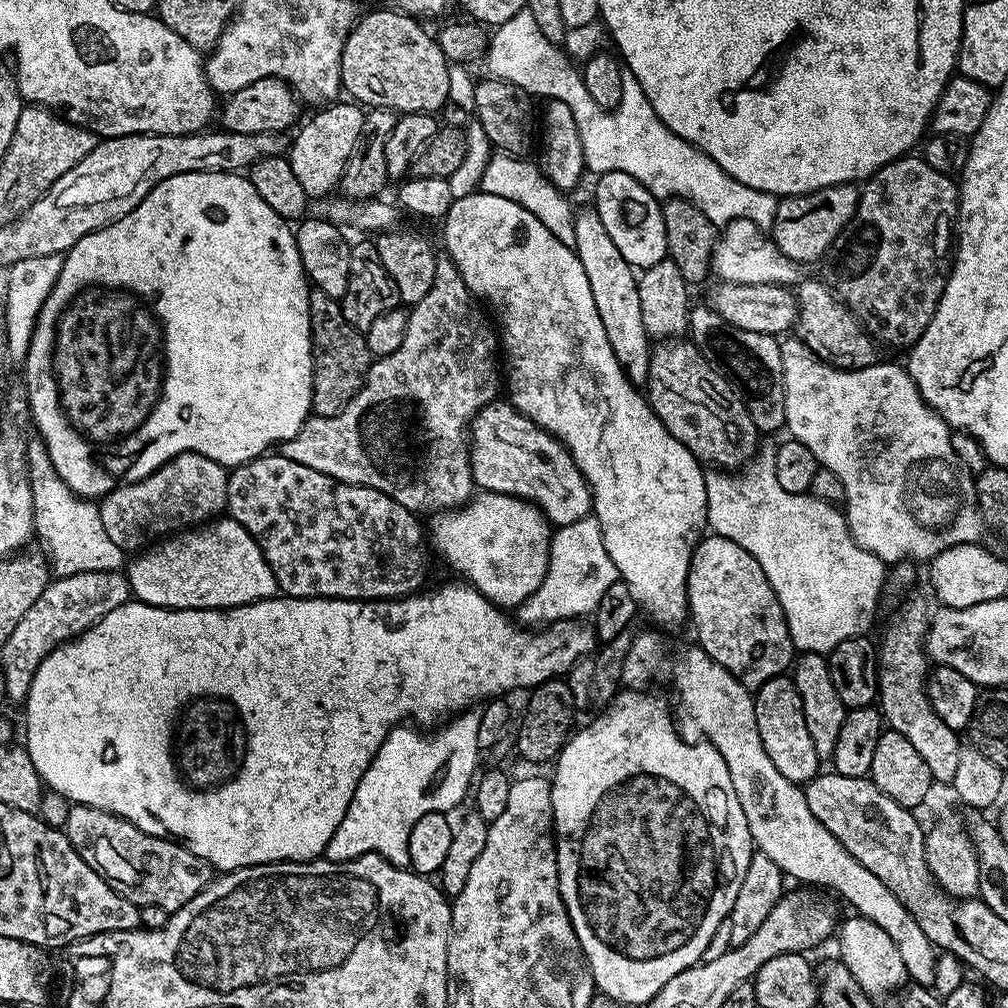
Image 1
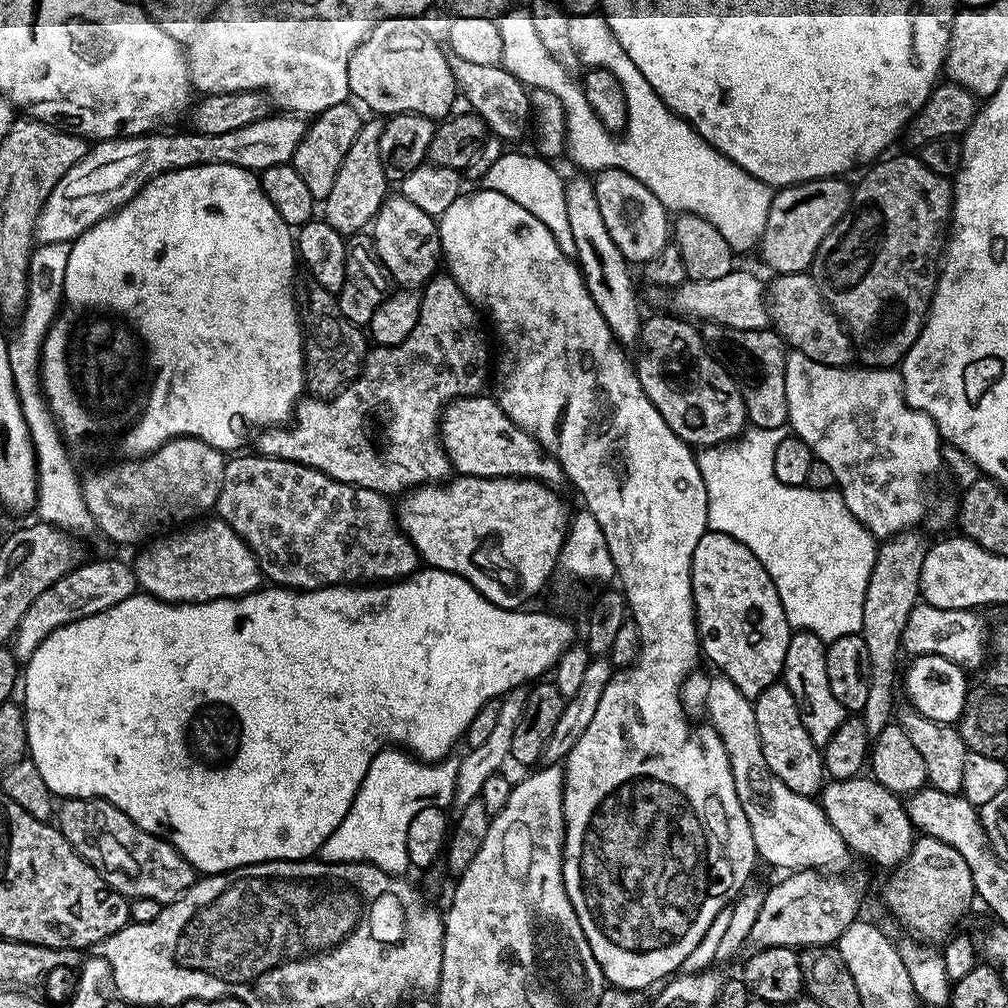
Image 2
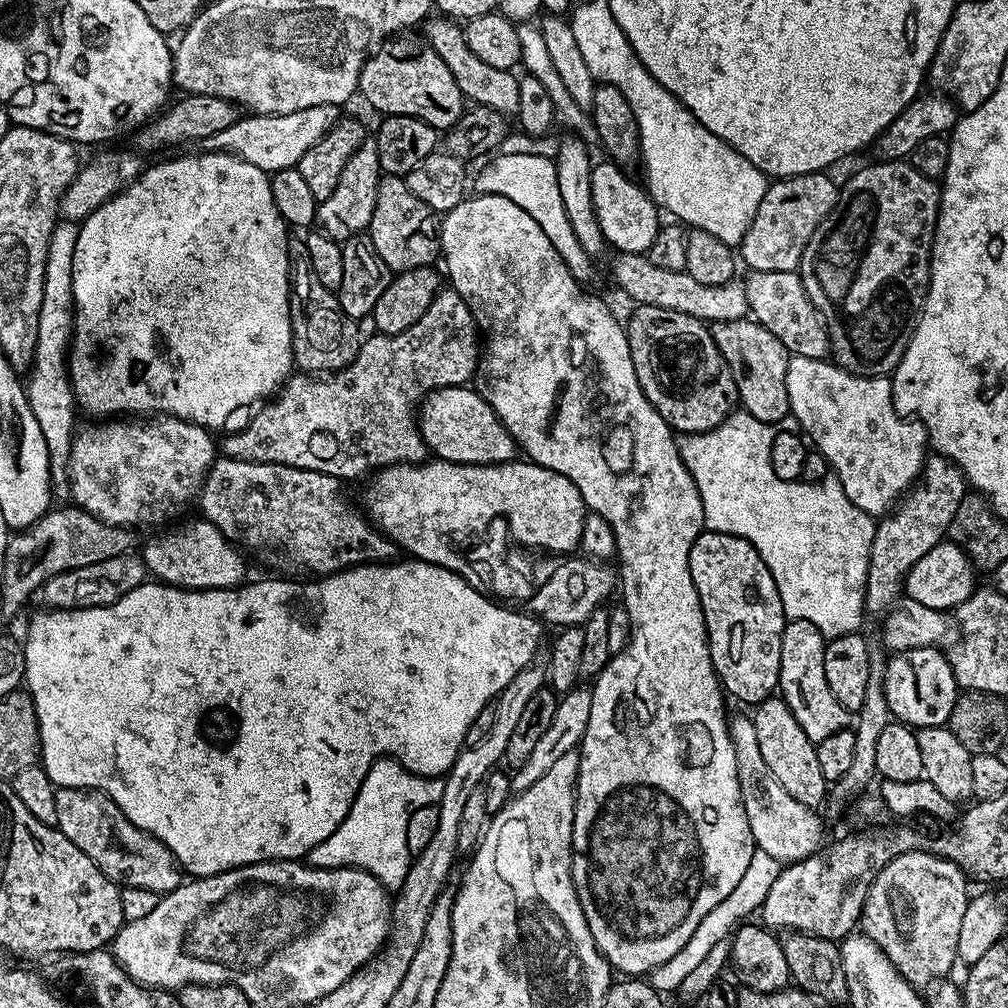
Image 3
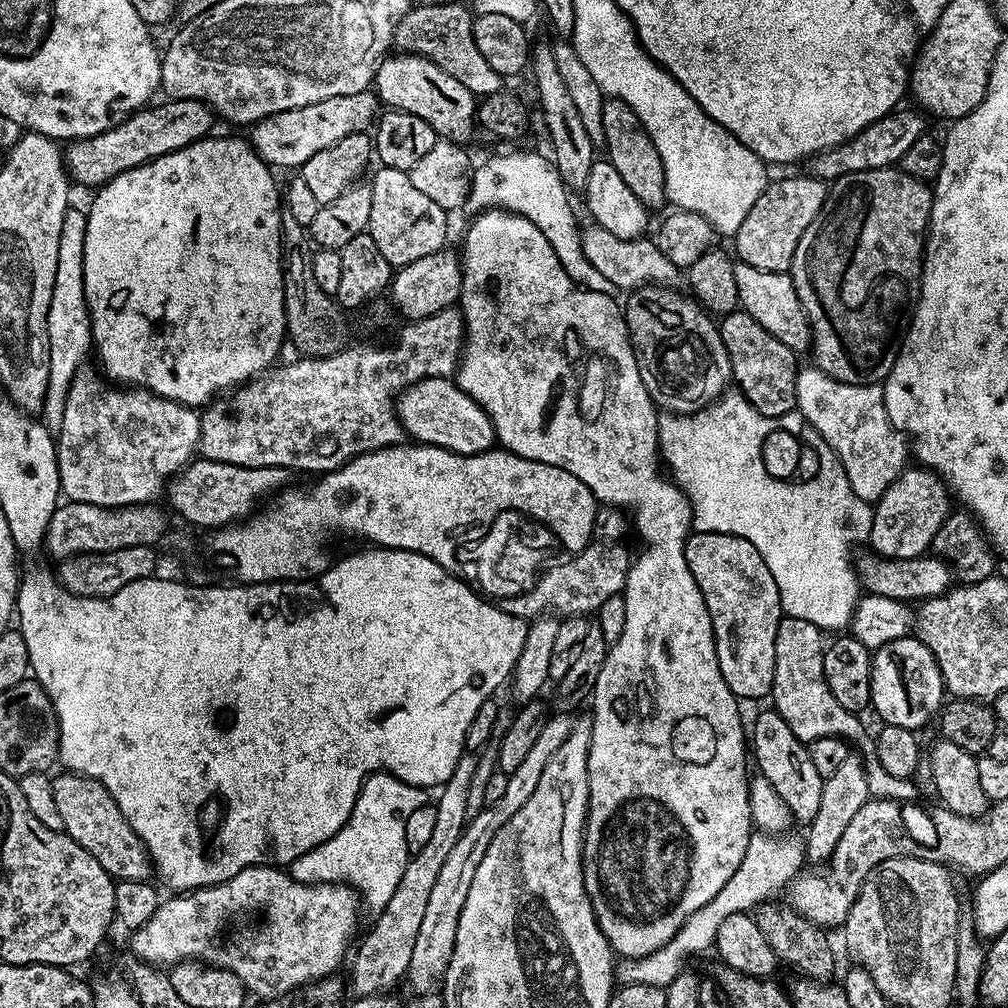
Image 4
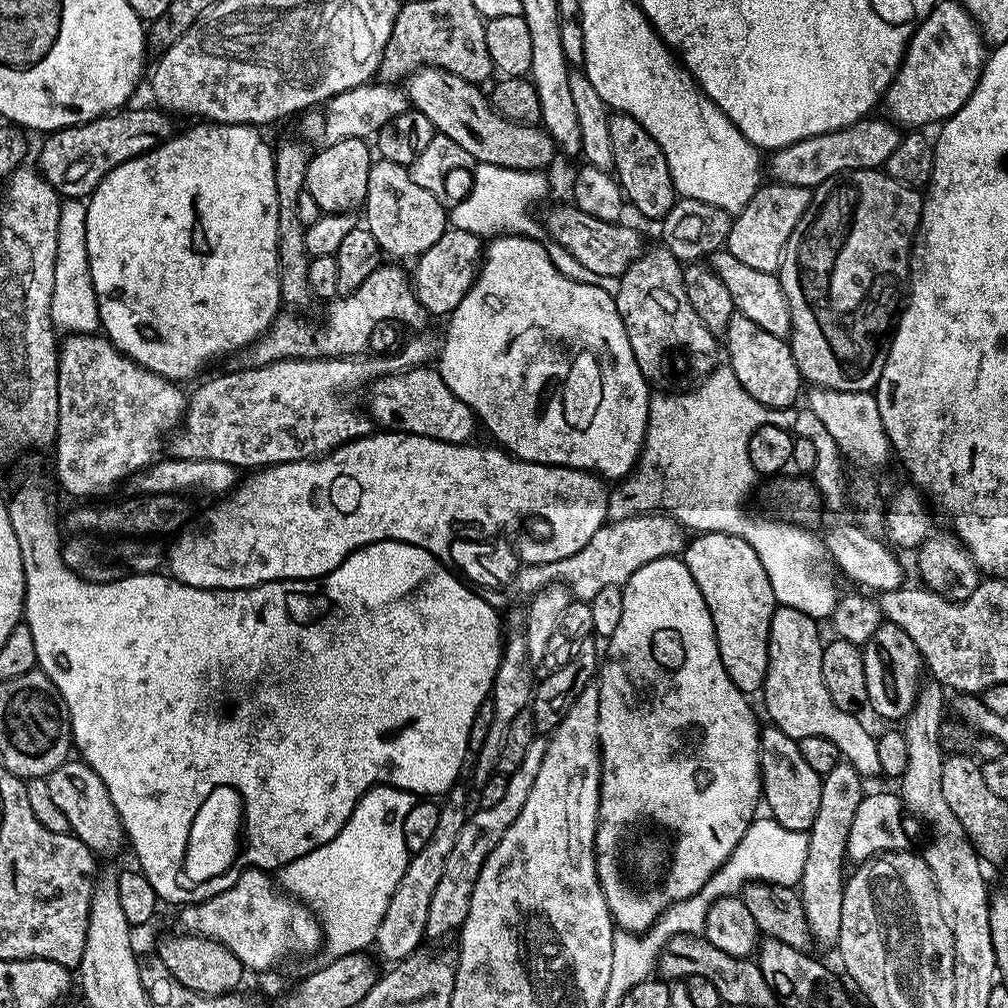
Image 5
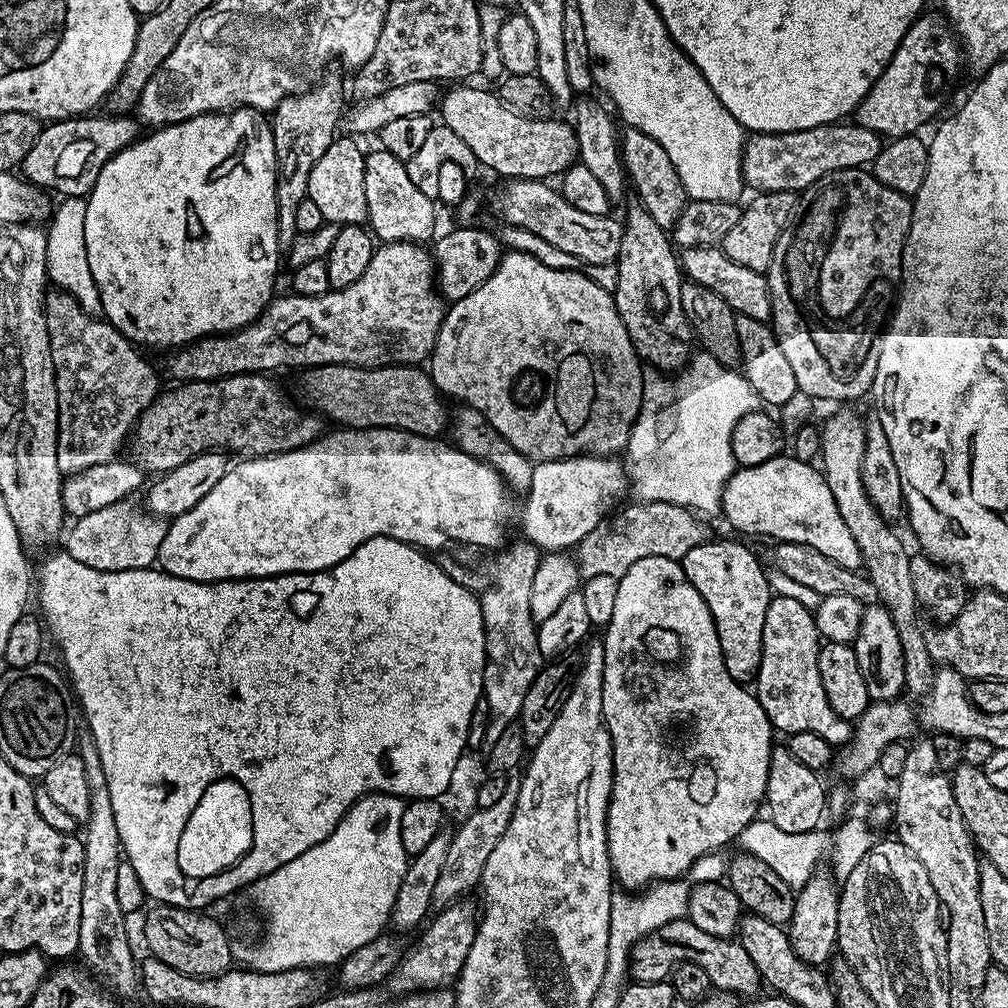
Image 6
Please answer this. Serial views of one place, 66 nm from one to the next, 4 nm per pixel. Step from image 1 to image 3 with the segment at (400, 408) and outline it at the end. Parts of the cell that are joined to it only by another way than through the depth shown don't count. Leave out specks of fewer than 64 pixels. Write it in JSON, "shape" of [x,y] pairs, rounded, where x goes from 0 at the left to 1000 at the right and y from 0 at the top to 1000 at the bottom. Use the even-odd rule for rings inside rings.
{"shape":[[[444,284],[434,290],[419,315],[412,319],[407,325],[391,333],[378,330],[370,330],[369,334],[362,336],[357,342],[355,351],[347,363],[343,363],[339,369],[331,369],[322,372],[320,375],[314,375],[310,371],[291,371],[286,374],[281,385],[269,399],[263,400],[258,410],[243,423],[239,429],[234,429],[231,433],[226,433],[220,437],[220,448],[223,453],[231,456],[247,456],[248,458],[260,458],[261,460],[283,460],[293,464],[303,464],[318,468],[324,472],[336,472],[338,477],[353,476],[356,472],[364,473],[379,464],[385,464],[388,460],[415,460],[426,455],[427,449],[424,440],[422,440],[417,423],[415,420],[415,406],[417,398],[436,385],[445,385],[446,383],[460,383],[465,380],[464,377],[473,372],[474,362],[476,360],[476,351],[478,348],[478,334],[475,325],[472,324],[472,316],[466,312],[466,304],[458,300],[458,296],[452,291],[451,286]]]}

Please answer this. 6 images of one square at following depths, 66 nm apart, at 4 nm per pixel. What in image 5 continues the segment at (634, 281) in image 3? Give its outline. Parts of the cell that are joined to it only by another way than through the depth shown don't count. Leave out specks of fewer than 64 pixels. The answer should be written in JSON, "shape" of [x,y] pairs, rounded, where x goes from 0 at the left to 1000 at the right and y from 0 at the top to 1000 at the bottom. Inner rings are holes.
{"shape":[[[569,204],[552,206],[544,214],[542,230],[549,239],[557,242],[590,273],[616,275],[619,269],[636,253],[635,234],[619,220],[597,220],[597,216],[585,216]]]}

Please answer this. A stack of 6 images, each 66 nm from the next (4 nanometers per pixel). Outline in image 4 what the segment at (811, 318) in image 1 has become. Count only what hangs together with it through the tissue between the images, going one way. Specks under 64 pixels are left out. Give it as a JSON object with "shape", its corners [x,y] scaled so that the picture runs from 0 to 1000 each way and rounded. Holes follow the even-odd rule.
{"shape":[[[733,260],[727,261],[726,268],[728,280],[732,284],[732,302],[736,309],[744,312],[744,315],[748,315],[756,327],[768,331],[776,343],[791,351],[801,350],[806,339],[806,328],[796,308],[796,300],[792,300],[785,273],[782,270],[751,268],[748,264]]]}

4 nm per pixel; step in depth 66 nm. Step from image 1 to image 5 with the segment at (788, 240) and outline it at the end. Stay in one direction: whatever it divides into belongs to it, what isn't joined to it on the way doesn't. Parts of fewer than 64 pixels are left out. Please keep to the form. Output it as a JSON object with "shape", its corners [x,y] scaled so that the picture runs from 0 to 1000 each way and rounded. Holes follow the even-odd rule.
{"shape":[[[769,181],[755,182],[748,196],[740,200],[735,210],[729,211],[720,248],[732,256],[732,260],[744,264],[747,268],[760,268],[773,271],[774,261],[780,248],[780,240],[784,232],[788,232],[788,224],[800,212],[806,199],[807,188],[796,185],[784,185]]]}

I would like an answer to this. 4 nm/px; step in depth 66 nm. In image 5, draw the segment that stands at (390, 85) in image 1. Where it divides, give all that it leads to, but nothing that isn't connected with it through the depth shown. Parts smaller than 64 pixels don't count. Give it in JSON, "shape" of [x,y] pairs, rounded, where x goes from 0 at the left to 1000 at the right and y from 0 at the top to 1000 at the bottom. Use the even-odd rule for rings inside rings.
{"shape":[[[416,67],[403,80],[406,104],[427,117],[430,128],[442,137],[450,137],[458,149],[463,149],[473,163],[506,166],[510,169],[530,170],[543,168],[543,163],[554,148],[547,134],[539,126],[511,123],[494,114],[485,96],[476,92],[471,83],[462,81],[438,67]]]}

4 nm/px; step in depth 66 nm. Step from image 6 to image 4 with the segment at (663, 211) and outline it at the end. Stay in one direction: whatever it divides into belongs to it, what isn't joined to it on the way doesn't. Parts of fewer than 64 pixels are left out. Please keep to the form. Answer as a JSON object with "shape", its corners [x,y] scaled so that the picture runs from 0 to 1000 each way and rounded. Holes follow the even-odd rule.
{"shape":[[[603,97],[597,105],[597,133],[599,141],[598,150],[601,149],[601,158],[607,162],[609,169],[621,180],[621,185],[629,190],[629,194],[644,208],[655,206],[661,202],[661,181],[659,180],[659,166],[653,157],[653,149],[641,133],[637,121],[629,109],[620,100]]]}

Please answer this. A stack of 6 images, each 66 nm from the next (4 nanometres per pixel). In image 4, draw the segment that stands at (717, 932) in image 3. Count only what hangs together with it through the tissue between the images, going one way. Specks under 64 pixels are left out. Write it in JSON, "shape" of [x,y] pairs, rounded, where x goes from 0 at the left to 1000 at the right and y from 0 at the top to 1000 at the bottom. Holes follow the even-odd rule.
{"shape":[[[758,825],[747,826],[732,863],[716,883],[694,903],[689,904],[671,924],[669,931],[658,937],[653,943],[643,948],[616,953],[609,962],[610,973],[617,978],[633,975],[662,979],[672,966],[678,963],[679,954],[685,948],[700,941],[703,943],[709,938],[712,920],[720,910],[732,905],[745,904],[767,890],[764,888],[768,885],[775,886],[790,872],[800,855],[797,838],[793,834],[791,836],[778,830],[780,829],[765,829]]]}

